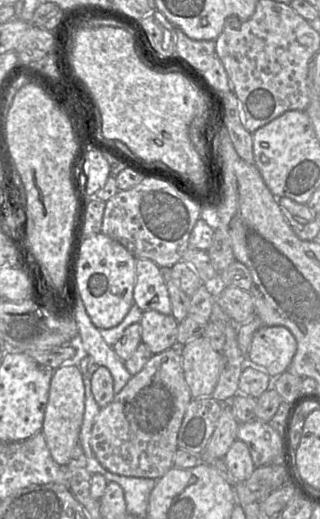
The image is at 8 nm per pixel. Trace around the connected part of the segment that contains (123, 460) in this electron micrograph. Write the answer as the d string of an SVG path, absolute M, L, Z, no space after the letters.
M179 347L168 349L159 354L153 354L144 368L139 373L133 375L130 378L126 386L115 395L113 401L107 406L101 408L98 416L96 417L91 430L91 447L97 460L107 470L118 475L151 479L161 478L167 473L168 470L174 467L173 459L176 451L178 450L178 432L181 427L187 407L192 399L192 394L184 377L182 358L180 355Z

